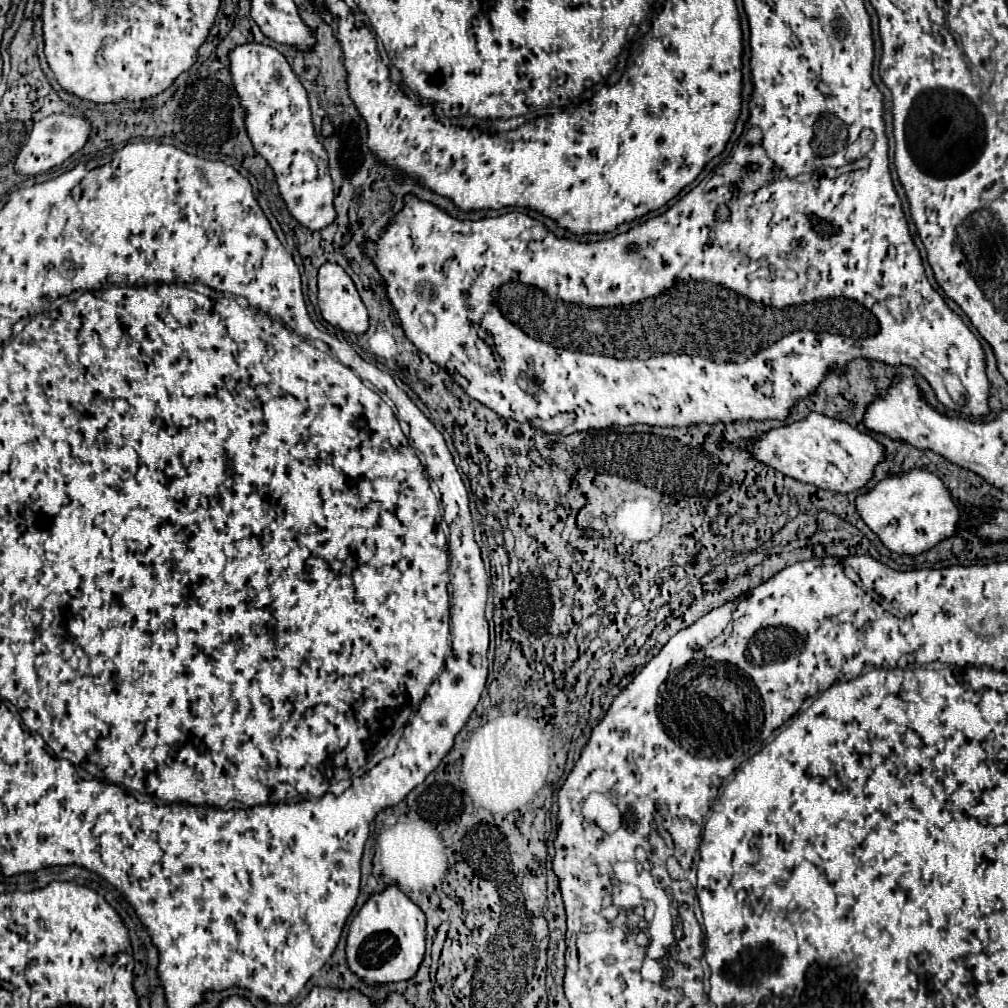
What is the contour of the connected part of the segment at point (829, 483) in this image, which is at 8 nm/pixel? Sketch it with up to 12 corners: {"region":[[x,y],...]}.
{"region":[[818,412],[748,450],[838,494],[866,486],[886,448]]}

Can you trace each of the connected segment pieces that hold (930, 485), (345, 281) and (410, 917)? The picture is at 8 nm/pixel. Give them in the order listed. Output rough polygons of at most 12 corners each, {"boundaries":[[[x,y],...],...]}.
{"boundaries":[[[910,470],[858,496],[898,554],[952,536],[962,512],[938,476]],[[342,266],[318,270],[322,318],[352,334],[368,312]],[[396,884],[352,920],[348,966],[368,984],[408,980],[424,912]]]}

